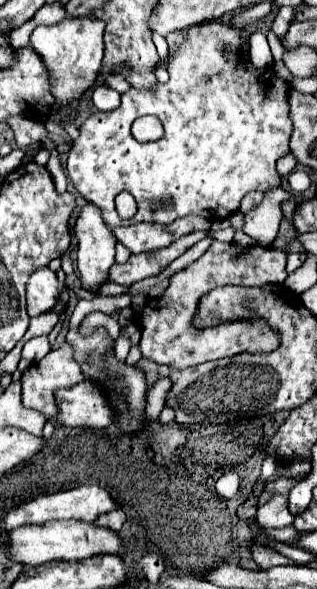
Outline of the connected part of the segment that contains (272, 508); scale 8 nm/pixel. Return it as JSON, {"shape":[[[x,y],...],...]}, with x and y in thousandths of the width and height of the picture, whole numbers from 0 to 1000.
{"shape":[[[864,839],[864,846],[845,846],[833,856],[808,856],[808,886],[833,896],[896,896],[921,890],[921,873],[909,869],[902,846],[883,839]]]}

